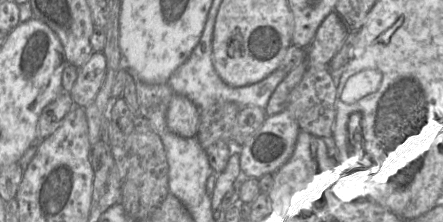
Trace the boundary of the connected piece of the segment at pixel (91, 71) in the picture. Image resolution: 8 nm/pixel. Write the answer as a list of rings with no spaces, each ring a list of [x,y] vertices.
[[[94,52],[89,60],[78,68],[77,78],[69,91],[75,106],[85,108],[92,103],[106,73],[106,58],[102,52]]]

